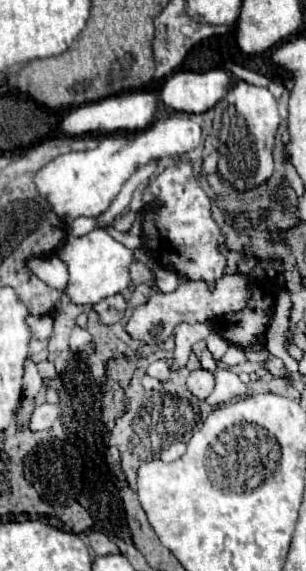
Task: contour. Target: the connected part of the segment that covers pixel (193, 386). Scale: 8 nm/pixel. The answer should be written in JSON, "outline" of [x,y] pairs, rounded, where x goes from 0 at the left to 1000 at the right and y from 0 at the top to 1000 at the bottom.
{"outline":[[[644,648],[644,651],[624,651],[624,655],[611,658],[611,680],[624,683],[631,694],[644,694],[644,697],[657,697],[657,701],[670,701],[670,697],[690,690],[696,676],[703,676],[703,662],[696,662],[690,651]]]}

